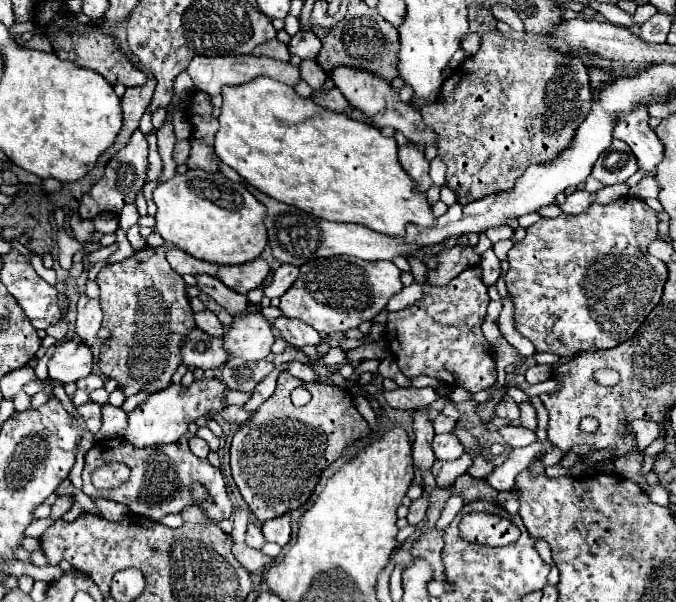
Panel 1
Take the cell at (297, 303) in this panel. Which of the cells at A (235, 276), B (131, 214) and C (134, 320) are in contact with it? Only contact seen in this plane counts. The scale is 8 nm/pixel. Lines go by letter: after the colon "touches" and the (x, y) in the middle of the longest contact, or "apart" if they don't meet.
A: apart
B: apart
C: apart

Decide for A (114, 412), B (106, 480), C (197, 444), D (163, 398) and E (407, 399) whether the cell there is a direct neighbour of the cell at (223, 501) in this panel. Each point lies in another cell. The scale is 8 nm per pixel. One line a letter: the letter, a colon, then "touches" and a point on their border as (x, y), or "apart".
A: touches (110, 438)
B: touches (115, 486)
C: touches (193, 452)
D: touches (151, 447)
E: apart

